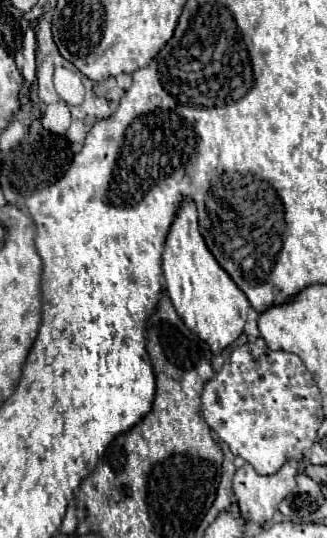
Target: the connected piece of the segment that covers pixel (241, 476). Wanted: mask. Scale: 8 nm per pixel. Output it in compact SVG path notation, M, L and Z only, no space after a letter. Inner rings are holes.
M301 458L285 462L277 474L261 476L253 466L243 464L233 478L233 492L243 516L249 522L269 522L279 502L295 488L295 476L301 466Z

